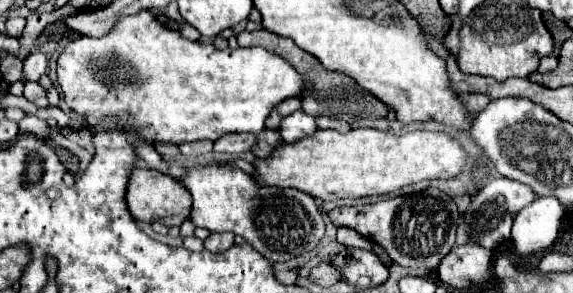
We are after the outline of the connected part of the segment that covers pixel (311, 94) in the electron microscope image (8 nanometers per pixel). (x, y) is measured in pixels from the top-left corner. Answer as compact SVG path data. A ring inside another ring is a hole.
M260 28L256 32L240 32L236 38L238 38L240 46L262 46L262 48L278 54L280 58L284 58L288 64L294 66L294 70L304 78L304 90L300 94L300 100L302 100L302 110L306 114L310 114L310 116L332 116L338 120L346 120L348 124L356 122L358 118L382 118L388 114L388 108L376 96L372 96L368 90L360 88L360 84L356 80L348 78L342 72L326 70L312 54L300 50L294 44L294 40L282 38L282 36L272 34L264 28Z

